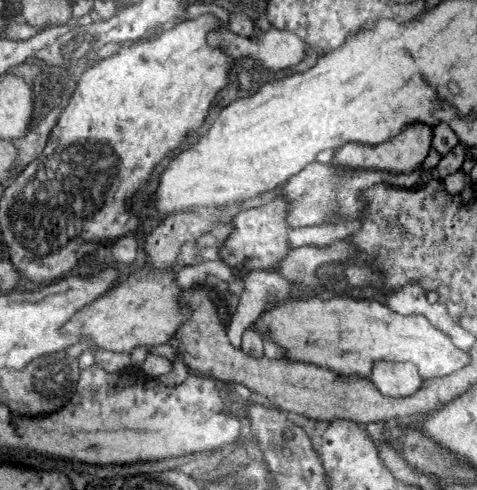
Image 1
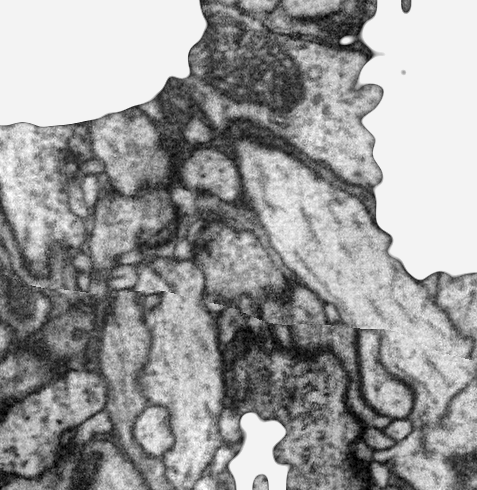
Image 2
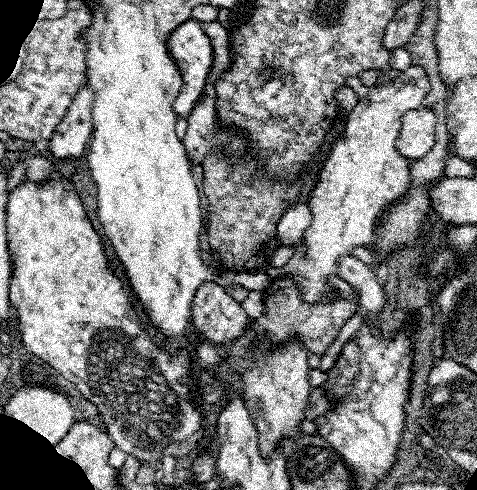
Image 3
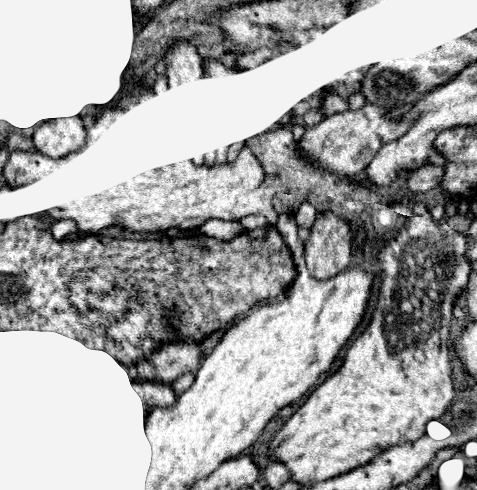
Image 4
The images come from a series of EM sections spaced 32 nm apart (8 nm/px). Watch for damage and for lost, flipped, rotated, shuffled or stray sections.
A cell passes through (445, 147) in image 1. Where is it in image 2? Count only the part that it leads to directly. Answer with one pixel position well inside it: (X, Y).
(398, 431)

